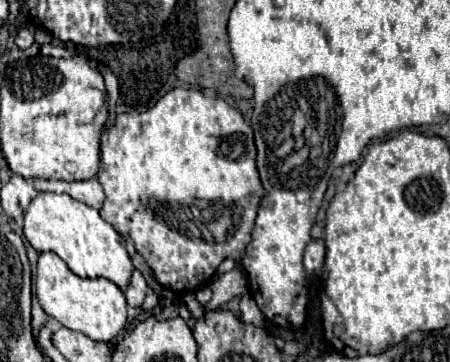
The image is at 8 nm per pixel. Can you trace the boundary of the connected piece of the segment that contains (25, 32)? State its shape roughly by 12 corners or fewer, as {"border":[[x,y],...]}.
{"border":[[28,28],[16,34],[16,46],[26,50],[34,42],[34,34]]}

